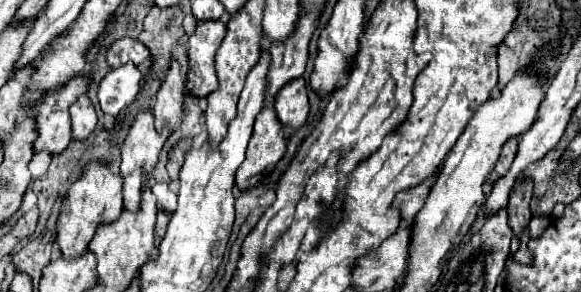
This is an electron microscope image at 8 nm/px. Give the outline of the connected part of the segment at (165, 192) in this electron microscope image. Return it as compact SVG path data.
M156 182L156 184L152 184L150 190L152 190L152 194L156 196L156 202L158 202L158 206L160 206L164 212L170 212L170 214L172 214L172 212L176 210L178 198L176 198L176 192L172 192L168 184Z

